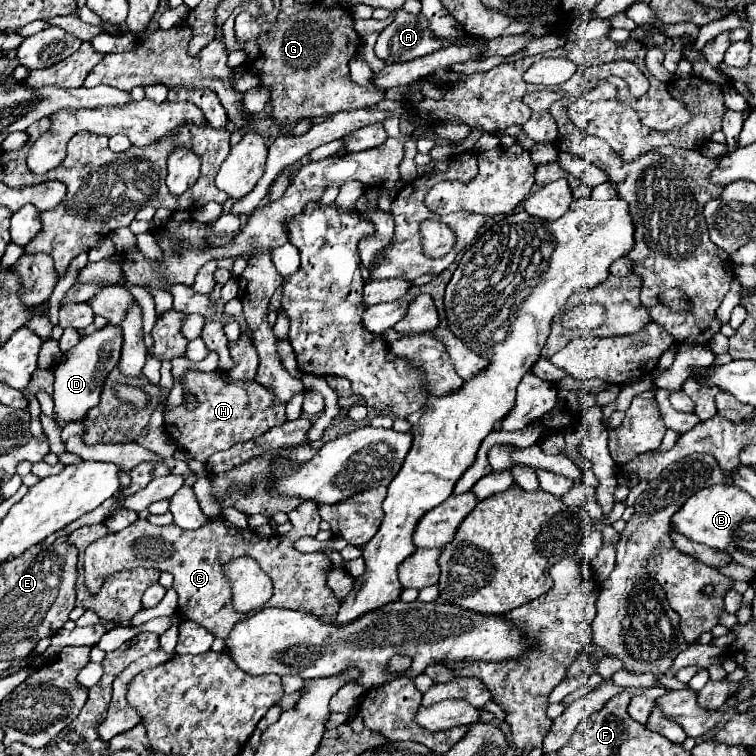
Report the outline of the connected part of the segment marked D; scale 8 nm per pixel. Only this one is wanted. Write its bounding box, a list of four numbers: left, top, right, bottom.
[53,324,123,426]

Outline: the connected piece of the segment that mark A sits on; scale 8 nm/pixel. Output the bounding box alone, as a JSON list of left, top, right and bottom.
[375,10,447,62]

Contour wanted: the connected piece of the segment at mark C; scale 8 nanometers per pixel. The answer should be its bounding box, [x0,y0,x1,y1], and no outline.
[85,502,341,640]

